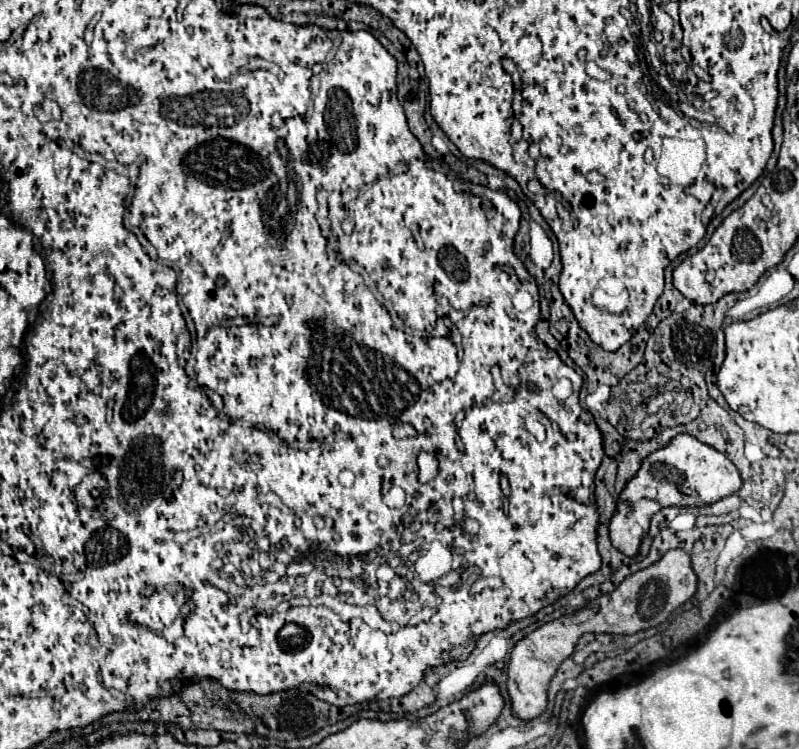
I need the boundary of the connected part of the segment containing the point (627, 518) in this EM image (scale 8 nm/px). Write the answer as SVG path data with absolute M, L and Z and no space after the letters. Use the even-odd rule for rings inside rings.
M680 434L666 448L660 448L654 454L650 454L642 462L638 474L628 482L626 490L622 492L622 498L618 500L618 512L609 523L612 546L622 554L634 558L640 552L642 538L648 534L650 516L656 514L658 510L666 506L676 508L708 506L738 492L740 488L742 488L740 472L724 454L716 452L712 446L702 444L700 440L688 434ZM626 502L630 504L628 512Z

